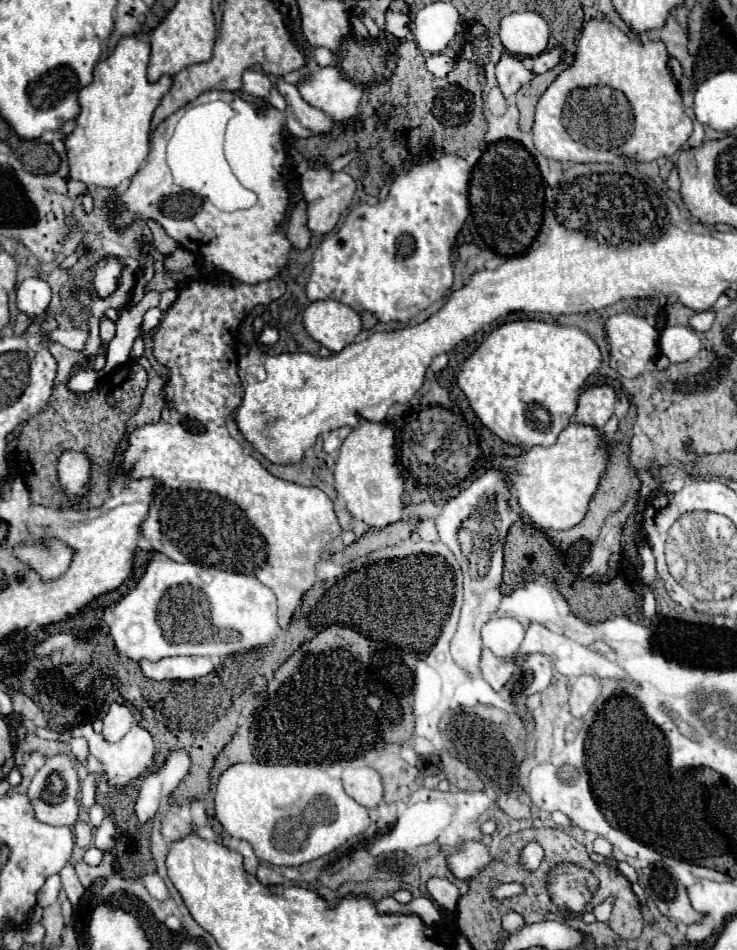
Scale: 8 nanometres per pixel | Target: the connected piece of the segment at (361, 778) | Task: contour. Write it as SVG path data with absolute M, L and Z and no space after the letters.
M361 766L357 768L357 776L355 772L345 772L345 792L355 798L361 806L377 806L383 800L383 786L381 786L381 778L379 774L369 768L369 766Z

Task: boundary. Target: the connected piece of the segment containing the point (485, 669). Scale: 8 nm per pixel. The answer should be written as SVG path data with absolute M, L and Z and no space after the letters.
M489 648L483 650L483 656L481 656L481 672L483 672L483 678L495 688L495 690L501 690L503 684L511 678L511 674L515 672L515 664L511 658L499 658L495 656Z

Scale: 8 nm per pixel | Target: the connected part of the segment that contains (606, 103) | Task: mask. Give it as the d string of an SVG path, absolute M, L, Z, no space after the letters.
M591 20L583 26L575 64L561 72L539 98L533 140L543 156L561 164L611 162L615 156L629 156L637 158L639 162L651 162L657 158L671 158L689 140L691 130L691 118L685 114L681 92L669 70L665 44L661 40L641 44L637 38L631 40L625 32L605 20Z

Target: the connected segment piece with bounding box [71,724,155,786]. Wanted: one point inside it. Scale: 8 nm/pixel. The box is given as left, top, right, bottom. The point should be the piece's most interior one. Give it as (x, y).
(132, 756)

